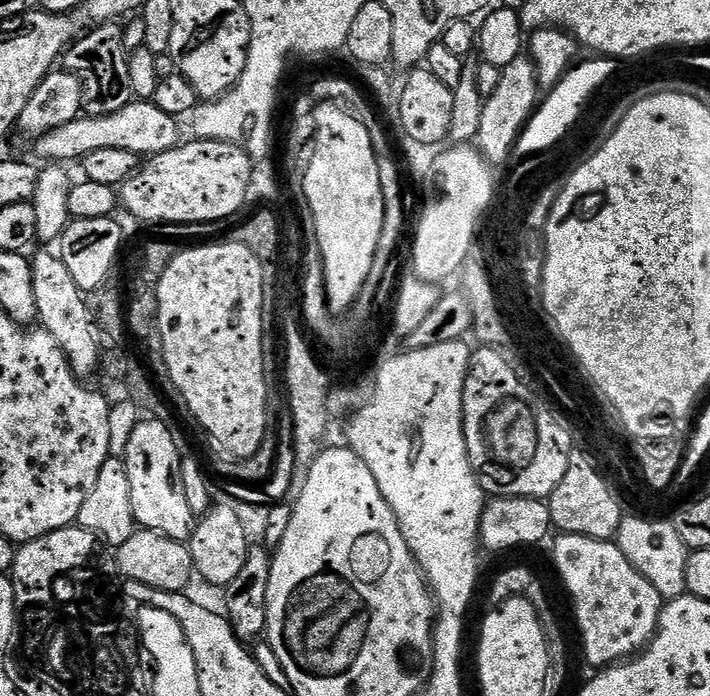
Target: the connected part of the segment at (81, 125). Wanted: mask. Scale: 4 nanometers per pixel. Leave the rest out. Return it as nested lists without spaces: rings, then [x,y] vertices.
[[[136,100],[105,116],[81,115],[66,126],[50,130],[35,141],[36,152],[44,162],[79,161],[94,150],[130,150],[141,158],[151,158],[176,147],[181,139],[177,117],[166,114],[154,102]]]

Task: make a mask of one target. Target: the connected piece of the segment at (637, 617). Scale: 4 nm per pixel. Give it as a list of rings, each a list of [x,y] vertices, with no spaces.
[[[569,532],[557,535],[557,537],[557,540],[552,544],[552,560],[556,563],[556,572],[560,575],[565,590],[572,595],[572,608],[576,611],[576,624],[580,627],[580,640],[584,643],[584,656],[593,664],[593,669],[603,670],[637,655],[641,650],[647,648],[648,643],[652,641],[653,636],[656,634],[656,627],[660,621],[660,611],[666,603],[664,597],[658,594],[658,590],[654,590],[654,586],[650,586],[650,582],[646,582],[646,578],[642,578],[642,574],[638,574],[638,570],[634,570],[630,558],[626,558],[626,554],[622,554],[622,550],[612,540],[595,540],[585,536],[575,536]]]

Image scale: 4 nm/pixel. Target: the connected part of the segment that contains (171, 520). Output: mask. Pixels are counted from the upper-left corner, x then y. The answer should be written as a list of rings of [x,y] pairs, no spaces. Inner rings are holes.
[[[141,419],[134,434],[130,434],[130,442],[122,459],[126,474],[130,474],[130,502],[134,506],[137,525],[166,538],[191,541],[194,517],[190,502],[186,502],[186,490],[182,486],[182,451],[176,445],[171,430],[160,420]]]

